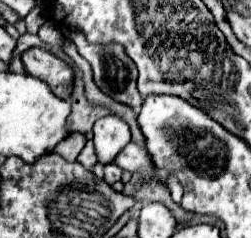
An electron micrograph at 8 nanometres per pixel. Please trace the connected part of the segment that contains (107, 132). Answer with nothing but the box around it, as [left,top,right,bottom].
[93,115,131,165]

